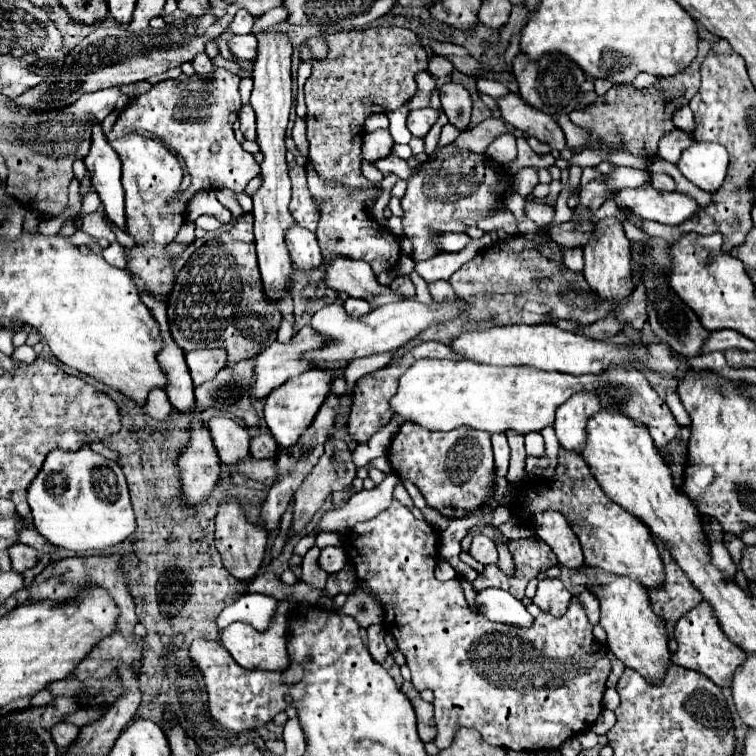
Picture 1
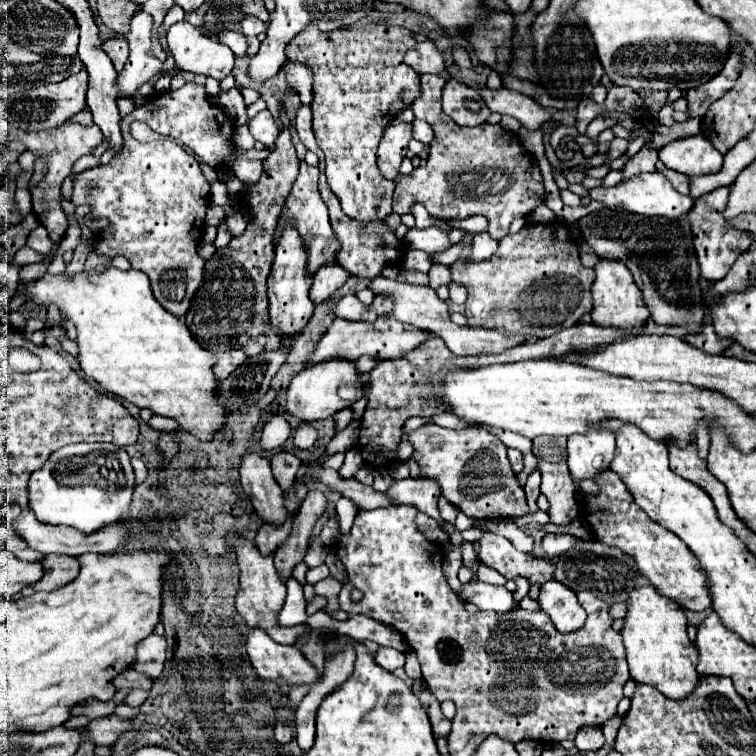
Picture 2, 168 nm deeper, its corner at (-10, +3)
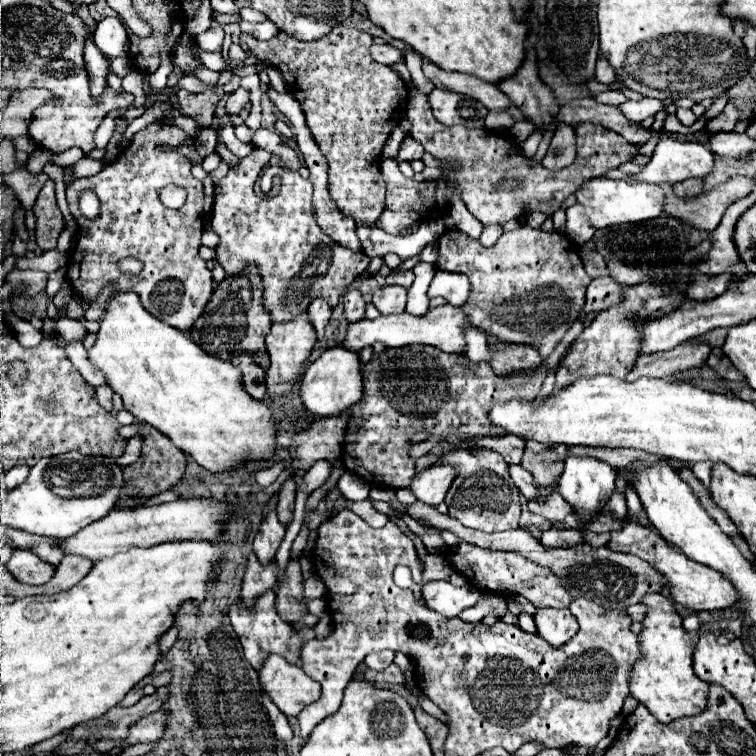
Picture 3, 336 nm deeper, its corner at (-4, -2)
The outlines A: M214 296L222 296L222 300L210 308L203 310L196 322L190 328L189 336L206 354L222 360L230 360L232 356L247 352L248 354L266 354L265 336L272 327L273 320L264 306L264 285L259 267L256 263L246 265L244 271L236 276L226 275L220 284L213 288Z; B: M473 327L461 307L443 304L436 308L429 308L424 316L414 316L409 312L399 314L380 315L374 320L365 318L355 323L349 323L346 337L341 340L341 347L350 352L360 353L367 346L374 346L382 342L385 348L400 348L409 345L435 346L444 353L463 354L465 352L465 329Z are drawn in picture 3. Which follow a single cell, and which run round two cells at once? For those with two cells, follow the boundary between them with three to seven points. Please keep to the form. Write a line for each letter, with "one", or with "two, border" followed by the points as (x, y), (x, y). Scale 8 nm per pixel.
A: one
B: one

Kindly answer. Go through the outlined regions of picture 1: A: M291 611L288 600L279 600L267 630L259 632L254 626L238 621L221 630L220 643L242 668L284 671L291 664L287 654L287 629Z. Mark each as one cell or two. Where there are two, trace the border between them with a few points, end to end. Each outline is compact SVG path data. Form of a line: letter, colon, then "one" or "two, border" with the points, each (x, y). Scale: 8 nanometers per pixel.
A: one

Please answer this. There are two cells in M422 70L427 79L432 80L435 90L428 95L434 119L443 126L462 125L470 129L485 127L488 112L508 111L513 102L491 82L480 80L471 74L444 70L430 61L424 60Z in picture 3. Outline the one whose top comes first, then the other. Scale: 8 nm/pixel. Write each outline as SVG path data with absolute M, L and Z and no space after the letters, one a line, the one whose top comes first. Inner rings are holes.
M427 60L423 61L422 70L435 88L465 94L480 102L490 112L508 111L513 106L513 102L494 83L485 82L471 74L444 70Z
M435 88L428 98L434 119L443 126L485 127L489 110L469 96Z

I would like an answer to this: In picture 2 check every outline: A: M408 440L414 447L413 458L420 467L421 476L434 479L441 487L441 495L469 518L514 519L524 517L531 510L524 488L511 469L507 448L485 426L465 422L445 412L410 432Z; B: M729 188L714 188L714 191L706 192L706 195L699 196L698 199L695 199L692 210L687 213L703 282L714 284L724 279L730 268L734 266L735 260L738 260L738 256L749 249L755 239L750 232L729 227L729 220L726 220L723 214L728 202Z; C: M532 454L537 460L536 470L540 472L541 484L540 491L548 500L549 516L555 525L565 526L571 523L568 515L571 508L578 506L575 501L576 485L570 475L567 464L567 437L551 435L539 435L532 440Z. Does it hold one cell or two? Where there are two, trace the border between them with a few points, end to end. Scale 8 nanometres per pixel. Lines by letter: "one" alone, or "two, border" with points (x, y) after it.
A: two, border (432, 422), (452, 429), (475, 425)
B: one
C: one

